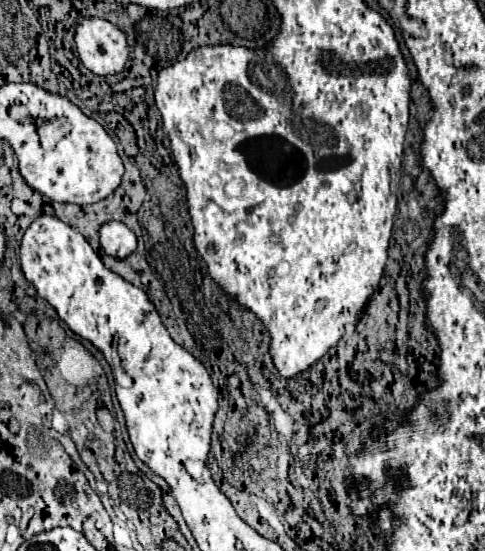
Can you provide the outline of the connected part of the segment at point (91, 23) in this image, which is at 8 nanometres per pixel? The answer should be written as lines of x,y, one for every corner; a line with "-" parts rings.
80,18
74,32
74,42
82,64
98,76
122,72
130,56
126,34
102,18

